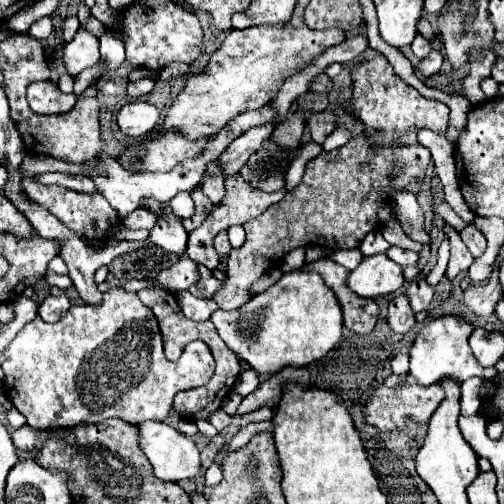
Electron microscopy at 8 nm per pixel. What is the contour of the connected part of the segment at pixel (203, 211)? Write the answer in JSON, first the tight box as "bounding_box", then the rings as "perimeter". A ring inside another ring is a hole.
{"bounding_box":[184,186,214,232],"perimeter":[[[196,186],[196,188],[192,190],[192,200],[194,200],[194,206],[196,206],[196,214],[194,214],[194,218],[184,220],[184,228],[186,228],[188,232],[194,230],[194,228],[198,228],[198,226],[206,220],[206,216],[212,212],[212,208],[214,208],[214,204],[204,196],[204,192],[202,192],[200,186]]]}

